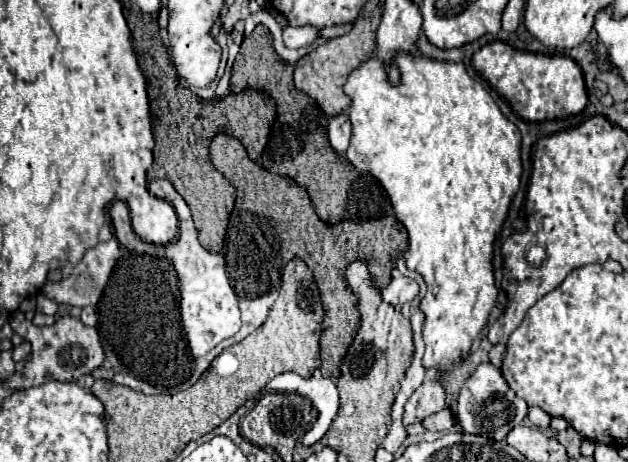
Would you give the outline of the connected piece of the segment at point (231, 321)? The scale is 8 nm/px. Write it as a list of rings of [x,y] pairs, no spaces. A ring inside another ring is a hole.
[[[154,180],[156,184],[156,196],[158,198],[168,198],[168,202],[174,206],[176,210],[176,218],[178,218],[178,234],[176,238],[162,246],[162,244],[148,244],[144,240],[140,240],[134,230],[132,230],[132,224],[130,224],[130,210],[126,206],[126,202],[120,202],[116,200],[110,208],[110,216],[112,216],[112,226],[114,226],[114,234],[118,238],[118,242],[122,246],[126,246],[130,252],[138,252],[138,254],[150,254],[150,256],[156,256],[156,258],[170,258],[176,266],[176,274],[178,274],[178,280],[180,280],[180,318],[182,318],[182,326],[184,326],[184,334],[188,338],[188,348],[192,350],[192,356],[204,356],[208,350],[212,350],[212,346],[220,344],[222,340],[234,336],[238,330],[240,330],[240,310],[238,310],[238,298],[226,278],[226,272],[228,272],[228,266],[224,262],[224,247],[222,250],[223,256],[218,254],[210,254],[202,248],[202,244],[198,242],[196,238],[196,228],[194,228],[194,222],[192,222],[192,214],[190,214],[190,208],[188,204],[184,202],[184,198],[176,192],[176,188],[172,186],[170,180]]]

